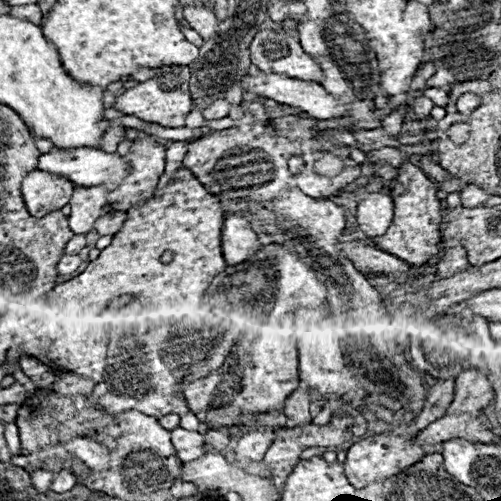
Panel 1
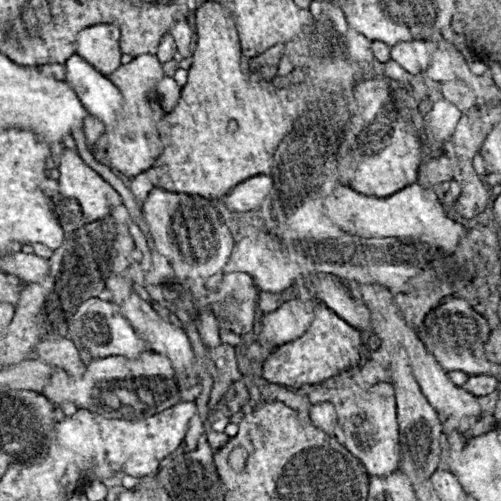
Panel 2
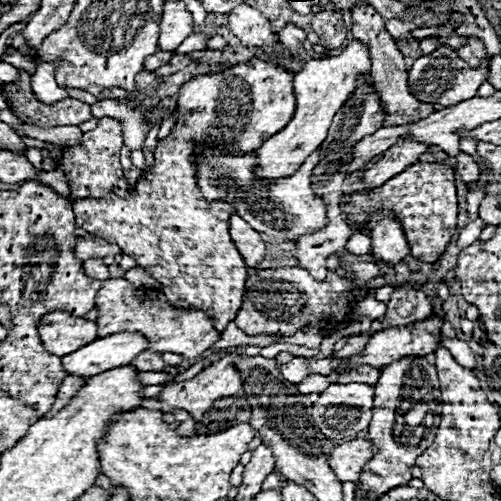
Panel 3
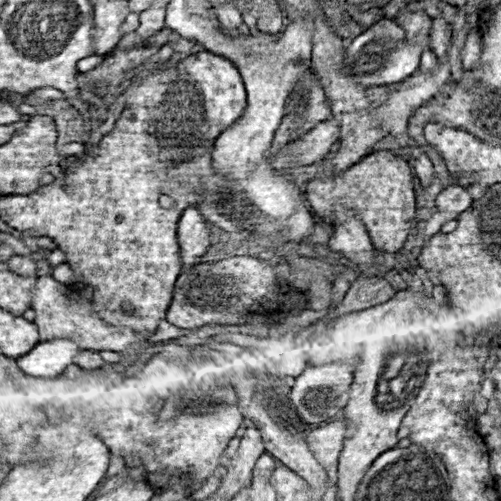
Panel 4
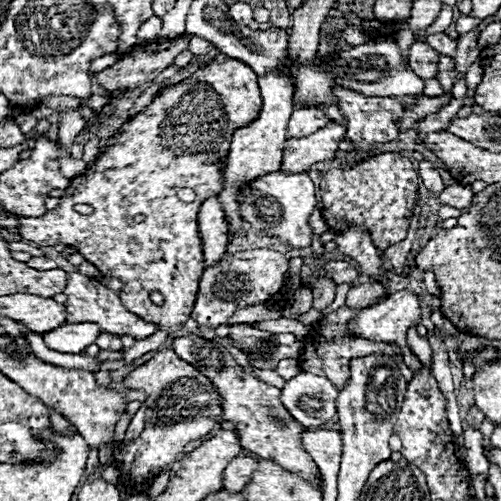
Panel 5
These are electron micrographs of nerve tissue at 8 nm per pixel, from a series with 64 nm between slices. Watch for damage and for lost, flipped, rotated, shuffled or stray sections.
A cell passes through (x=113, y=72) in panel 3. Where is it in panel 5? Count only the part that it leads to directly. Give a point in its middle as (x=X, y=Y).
(x=53, y=27)

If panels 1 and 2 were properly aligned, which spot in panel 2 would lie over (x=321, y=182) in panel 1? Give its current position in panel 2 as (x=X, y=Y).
(x=241, y=292)

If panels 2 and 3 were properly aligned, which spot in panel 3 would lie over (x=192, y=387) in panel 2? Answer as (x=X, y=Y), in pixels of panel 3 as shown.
(x=422, y=342)

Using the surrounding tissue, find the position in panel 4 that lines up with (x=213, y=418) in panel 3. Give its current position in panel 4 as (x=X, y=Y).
(x=196, y=392)

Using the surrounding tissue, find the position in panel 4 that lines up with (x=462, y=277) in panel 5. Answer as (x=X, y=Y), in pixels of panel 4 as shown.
(x=468, y=275)

